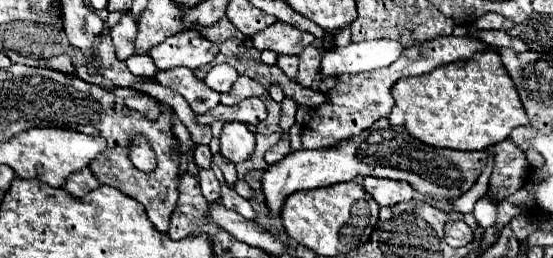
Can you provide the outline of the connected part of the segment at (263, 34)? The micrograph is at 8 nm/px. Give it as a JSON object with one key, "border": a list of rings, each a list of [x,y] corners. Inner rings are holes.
{"border":[[[277,21],[253,35],[251,41],[259,51],[269,49],[277,55],[299,55],[307,45],[315,41],[315,37],[309,37],[309,33],[301,33],[299,29],[289,29],[289,25],[281,25]]]}

